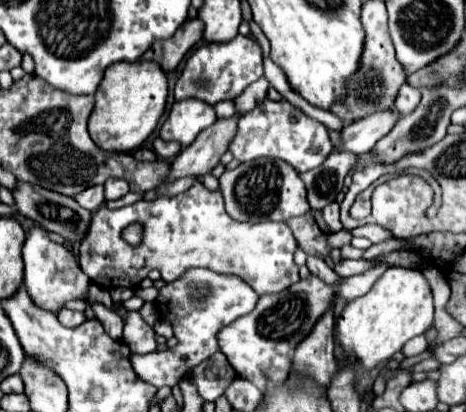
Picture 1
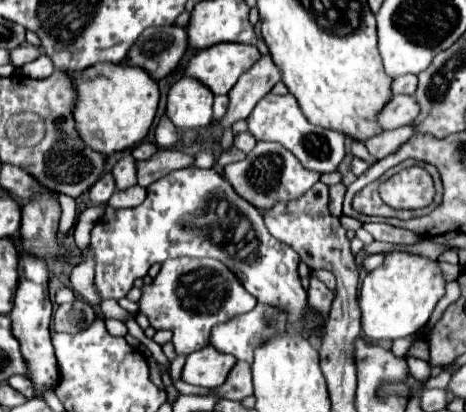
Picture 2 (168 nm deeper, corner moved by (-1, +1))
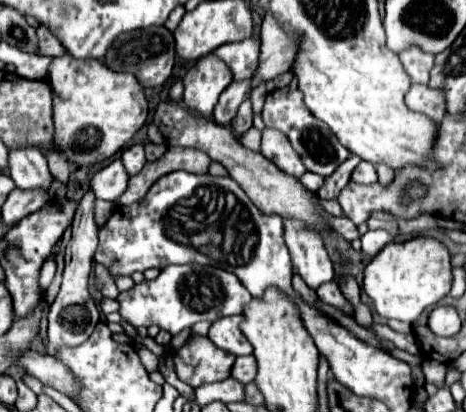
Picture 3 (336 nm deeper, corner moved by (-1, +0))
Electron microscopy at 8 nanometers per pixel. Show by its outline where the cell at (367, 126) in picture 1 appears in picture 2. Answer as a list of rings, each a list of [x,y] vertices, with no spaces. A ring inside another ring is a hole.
[[[391,96],[383,110],[377,114],[377,124],[383,130],[395,130],[399,126],[407,126],[417,116],[419,108],[413,96]]]

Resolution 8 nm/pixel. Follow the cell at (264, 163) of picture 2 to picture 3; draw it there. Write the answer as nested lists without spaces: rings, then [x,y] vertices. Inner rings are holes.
[[[269,127],[263,129],[261,153],[269,161],[273,161],[281,171],[285,171],[285,173],[289,173],[293,177],[301,177],[305,173],[301,157],[293,151],[287,137],[277,129],[269,129]]]

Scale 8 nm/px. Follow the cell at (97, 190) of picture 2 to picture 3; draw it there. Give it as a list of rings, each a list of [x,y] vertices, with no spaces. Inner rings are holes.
[[[115,159],[113,163],[109,163],[107,167],[103,167],[101,171],[95,173],[95,177],[91,179],[91,187],[97,195],[97,199],[115,201],[117,197],[121,197],[125,193],[127,181],[129,181],[129,173],[125,171],[123,163],[119,159]]]

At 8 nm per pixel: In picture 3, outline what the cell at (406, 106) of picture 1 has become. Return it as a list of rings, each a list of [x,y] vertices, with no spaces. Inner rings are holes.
[[[411,45],[399,53],[399,59],[413,83],[427,83],[429,81],[429,71],[433,69],[433,59],[435,59],[433,53],[427,53],[427,51]]]

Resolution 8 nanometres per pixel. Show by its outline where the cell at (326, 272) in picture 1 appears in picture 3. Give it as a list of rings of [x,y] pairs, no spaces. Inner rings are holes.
[[[329,281],[329,283],[325,283],[325,285],[321,285],[319,289],[317,289],[317,295],[319,295],[319,299],[323,301],[323,303],[327,303],[327,305],[331,305],[331,307],[337,307],[339,311],[343,311],[347,317],[353,317],[353,305],[343,297],[343,293],[339,291],[339,287],[337,287],[337,283],[335,281]]]

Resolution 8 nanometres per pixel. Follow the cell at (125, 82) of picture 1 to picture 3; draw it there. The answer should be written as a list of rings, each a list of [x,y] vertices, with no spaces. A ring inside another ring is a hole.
[[[55,57],[49,65],[49,85],[53,89],[53,141],[65,159],[77,167],[113,157],[147,119],[147,99],[137,79],[105,69],[99,59]]]

